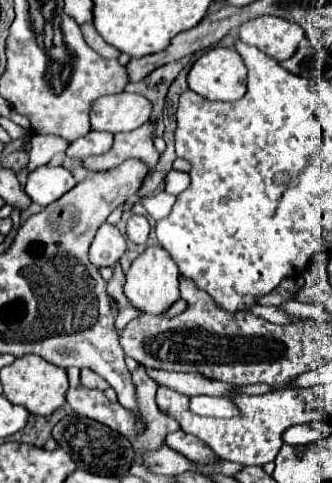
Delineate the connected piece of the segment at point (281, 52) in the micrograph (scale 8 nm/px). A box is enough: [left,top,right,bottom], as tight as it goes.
[238,17,304,61]

